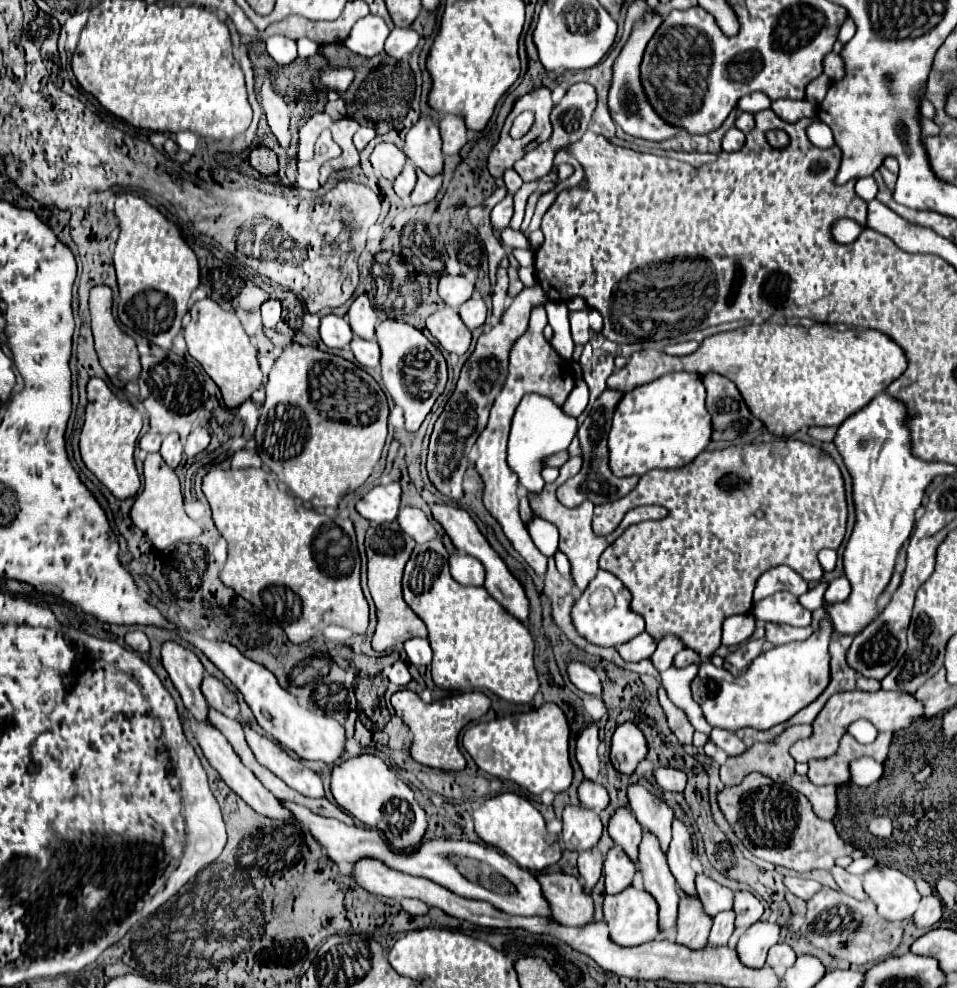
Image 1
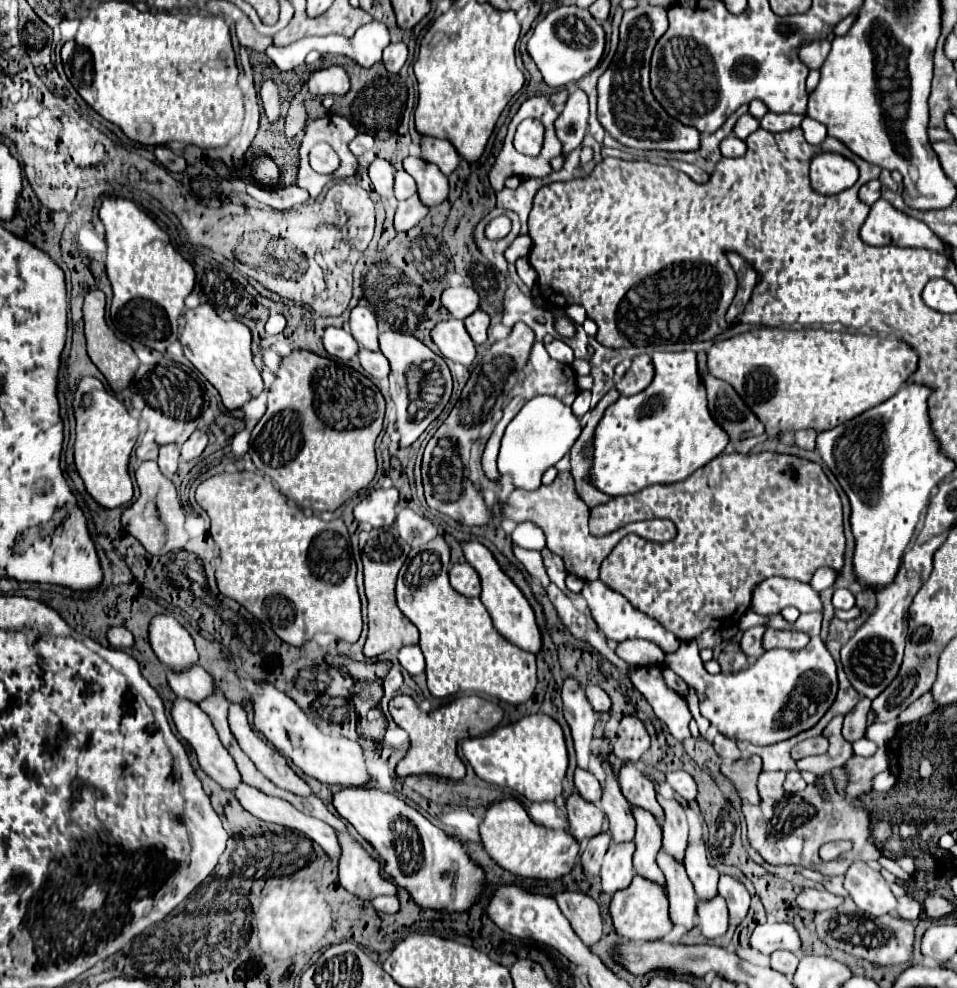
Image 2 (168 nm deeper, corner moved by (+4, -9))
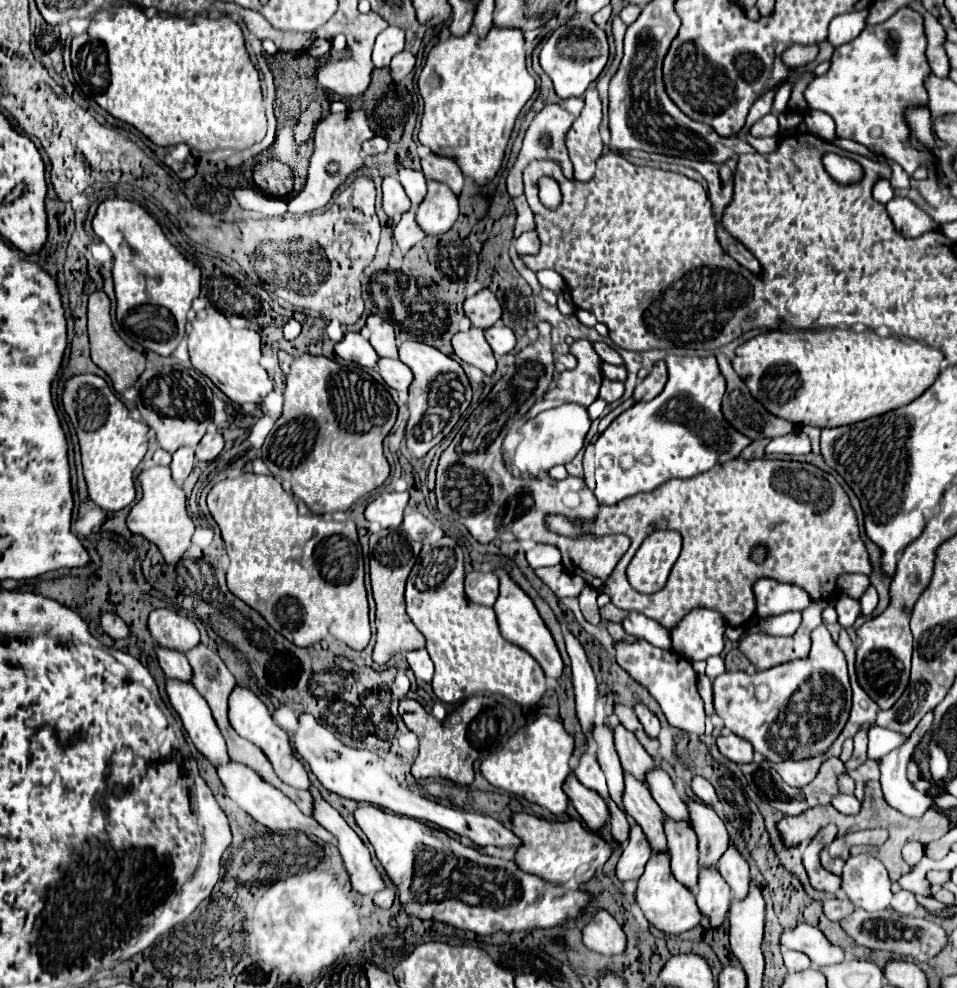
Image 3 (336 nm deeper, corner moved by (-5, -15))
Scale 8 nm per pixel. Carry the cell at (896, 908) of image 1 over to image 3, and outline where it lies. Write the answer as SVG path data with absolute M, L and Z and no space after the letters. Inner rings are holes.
M850 855L842 869L842 891L854 907L882 911L892 901L890 877L886 867L872 855Z

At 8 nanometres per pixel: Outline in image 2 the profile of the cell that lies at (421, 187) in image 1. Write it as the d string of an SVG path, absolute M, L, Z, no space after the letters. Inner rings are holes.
M413 195L413 197L399 203L397 215L395 215L395 229L397 231L407 231L413 225L417 225L427 213L429 213L429 207L423 205L417 195Z

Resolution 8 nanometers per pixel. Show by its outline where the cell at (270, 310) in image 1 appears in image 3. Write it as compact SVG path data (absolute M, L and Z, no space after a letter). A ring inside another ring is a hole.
M291 318L283 327L284 338L288 341L294 340L301 332L301 325L294 318Z

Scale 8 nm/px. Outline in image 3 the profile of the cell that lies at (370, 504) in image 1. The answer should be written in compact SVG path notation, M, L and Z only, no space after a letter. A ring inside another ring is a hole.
M382 493L366 507L366 519L378 521L386 529L396 529L402 523L402 511L408 503L408 493Z

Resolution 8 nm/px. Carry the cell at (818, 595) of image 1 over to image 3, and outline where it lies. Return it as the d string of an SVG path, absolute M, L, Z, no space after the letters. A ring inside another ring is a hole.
M788 611L782 615L772 615L766 619L760 619L760 627L768 635L794 635L796 627L800 625L802 615L798 611Z

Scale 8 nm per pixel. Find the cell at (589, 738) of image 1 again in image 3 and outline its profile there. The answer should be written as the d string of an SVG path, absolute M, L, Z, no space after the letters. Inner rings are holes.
M568 629L564 631L564 641L572 661L572 683L576 689L578 721L582 725L582 731L588 735L588 727L592 727L592 721L594 721L594 703L596 703L596 687L598 687L596 677L592 673L592 667L582 643Z

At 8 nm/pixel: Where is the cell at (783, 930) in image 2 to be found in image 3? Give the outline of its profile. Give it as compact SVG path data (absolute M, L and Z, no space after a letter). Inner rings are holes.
M796 925L794 929L786 929L782 933L782 945L802 951L810 957L812 965L826 967L844 961L844 949L830 943L818 927L812 925Z

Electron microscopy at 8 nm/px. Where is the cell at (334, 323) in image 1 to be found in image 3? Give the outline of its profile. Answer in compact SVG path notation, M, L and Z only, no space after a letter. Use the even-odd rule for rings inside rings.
M346 333L344 339L336 345L336 355L362 367L376 367L378 361L374 347L360 333Z

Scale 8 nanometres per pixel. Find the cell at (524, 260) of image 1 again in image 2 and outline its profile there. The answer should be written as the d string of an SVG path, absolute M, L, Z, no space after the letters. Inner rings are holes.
M519 235L504 255L508 263L515 264L519 257L523 257L523 255L527 257L529 251L531 251L531 237L529 235Z

